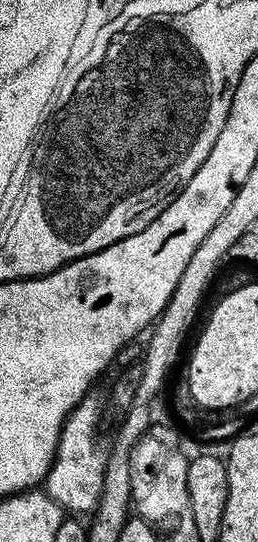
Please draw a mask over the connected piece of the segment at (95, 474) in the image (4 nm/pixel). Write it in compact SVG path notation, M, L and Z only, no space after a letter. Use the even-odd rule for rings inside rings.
M87 397L80 400L62 427L58 451L54 455L54 464L50 466L50 472L44 480L44 490L67 512L90 513L98 506L108 454L107 448L98 444L98 418L101 415L102 411L94 397Z

